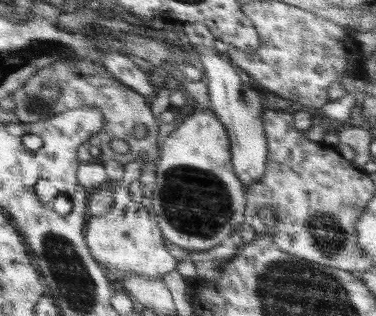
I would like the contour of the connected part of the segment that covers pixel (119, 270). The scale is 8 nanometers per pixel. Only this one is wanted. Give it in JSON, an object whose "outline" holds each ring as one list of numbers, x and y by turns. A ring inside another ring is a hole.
{"outline":[[142,151,136,161,125,165,124,177,113,187,114,205,104,215,92,216,85,227,85,240,90,254,103,265,108,276,114,280,126,279,130,275,143,278,162,277,165,273,170,273,178,263,166,249,157,221,150,218,148,208,130,199,128,186,140,177,142,171,140,160,145,158,146,153]]}

